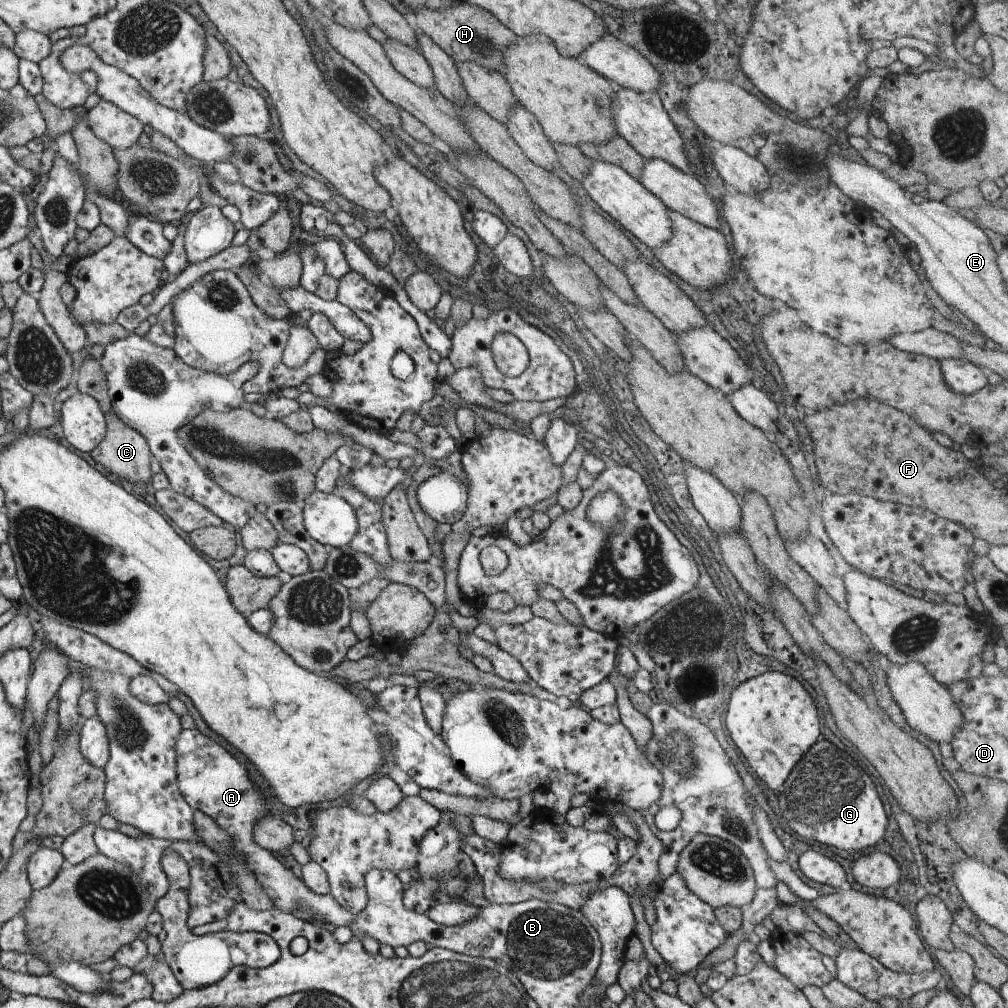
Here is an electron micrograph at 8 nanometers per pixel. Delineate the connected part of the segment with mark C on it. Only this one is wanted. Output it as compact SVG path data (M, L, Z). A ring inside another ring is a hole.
M114 412L106 415L108 420L108 430L105 434L105 439L98 446L90 451L90 456L102 464L106 470L113 472L116 476L128 480L135 489L149 489L150 485L150 456L153 455L149 447L149 441L145 439L137 430L130 428L119 416Z

